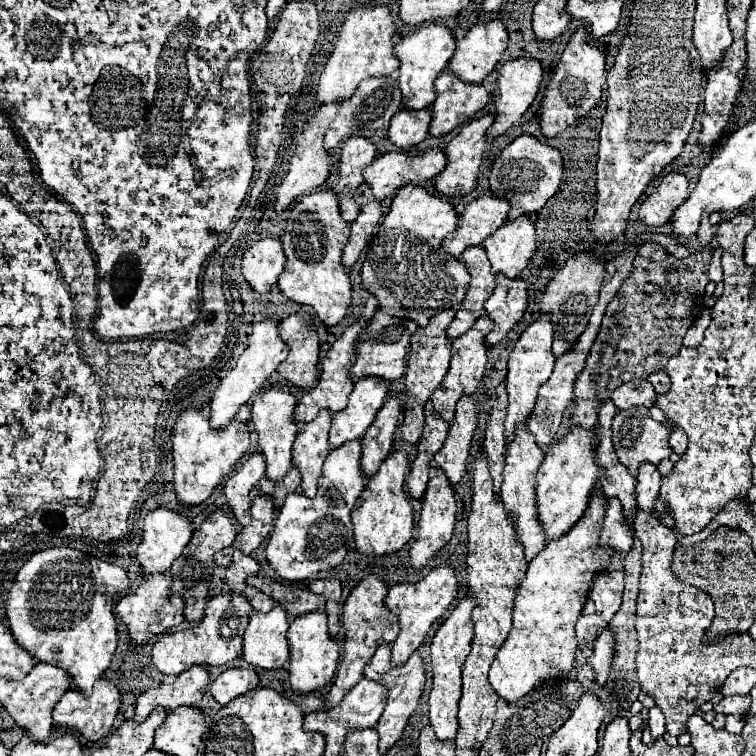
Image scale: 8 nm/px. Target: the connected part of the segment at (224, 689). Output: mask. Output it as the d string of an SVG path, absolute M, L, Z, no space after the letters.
M227 668L211 684L211 696L225 706L233 698L257 688L257 684L259 676L253 668Z

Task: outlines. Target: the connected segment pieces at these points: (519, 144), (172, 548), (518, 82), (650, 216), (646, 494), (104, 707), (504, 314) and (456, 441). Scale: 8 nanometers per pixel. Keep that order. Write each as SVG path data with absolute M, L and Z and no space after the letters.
M523 134L515 138L501 154L497 156L491 172L489 172L489 186L491 196L505 198L511 204L509 220L519 218L521 214L539 212L549 198L557 192L563 178L563 158L557 148L541 144L537 138Z
M167 508L149 512L143 526L143 540L137 548L137 562L145 576L167 572L189 544L191 534L189 518Z
M515 58L515 60L507 60L501 68L499 68L499 76L497 76L497 90L495 90L495 122L493 126L487 130L487 138L495 138L501 136L503 132L507 132L525 112L527 108L533 104L539 86L541 86L541 76L543 76L543 68L537 60L531 58Z
M669 172L641 204L639 218L645 226L653 226L653 228L665 226L671 220L673 210L681 206L687 198L689 198L689 182L685 174Z
M643 462L639 466L639 474L635 480L637 480L637 506L645 512L653 512L655 500L659 496L659 482L661 482L661 474L657 466Z
M99 678L95 682L95 686L93 686L93 694L91 696L83 696L79 690L65 692L65 696L57 702L57 706L53 710L53 724L55 724L55 728L75 730L83 738L87 738L89 742L99 742L111 732L111 726L113 726L113 722L117 718L119 706L121 706L119 690L109 680Z
M505 276L495 278L495 290L485 302L485 312L493 320L493 330L487 334L485 344L495 346L507 332L521 320L527 308L527 284L519 278L509 280Z
M465 396L457 402L457 412L449 426L449 436L445 440L445 446L441 448L439 454L435 454L431 462L431 466L441 468L447 474L451 486L455 486L465 474L465 464L475 426L477 426L475 402L471 400L471 396Z

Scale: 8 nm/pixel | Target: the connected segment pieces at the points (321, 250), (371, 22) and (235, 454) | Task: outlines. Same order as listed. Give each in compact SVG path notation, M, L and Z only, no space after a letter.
M317 188L293 204L285 216L285 234L281 238L287 264L279 276L279 290L297 304L307 304L325 326L337 326L351 302L351 280L341 270L341 254L347 244L351 224L347 224L337 206L337 196L329 188Z
M371 4L351 10L345 16L335 48L319 76L315 104L321 106L349 98L357 90L359 82L365 78L391 76L399 68L399 62L393 54L393 36L395 36L395 24L387 6Z
M187 410L177 418L173 428L173 458L175 458L175 494L177 502L183 506L199 506L205 502L215 486L227 478L243 454L249 450L249 424L233 418L229 426L215 432L209 426L207 410Z

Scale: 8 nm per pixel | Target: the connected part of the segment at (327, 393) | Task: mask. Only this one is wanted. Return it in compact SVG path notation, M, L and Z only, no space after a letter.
M359 320L357 324L349 326L339 340L333 342L331 350L329 350L329 352L325 354L325 358L321 360L321 372L319 372L319 382L317 382L317 386L311 388L311 390L299 400L299 404L297 404L297 408L295 408L295 414L293 414L293 422L311 422L321 410L329 410L331 414L335 414L335 412L339 412L339 410L343 410L343 408L347 406L347 398L349 398L349 394L351 394L351 390L353 390L353 382L351 382L351 378L349 378L349 366L353 366L353 362L355 362L355 352L353 352L353 348L355 348L355 342L357 342L357 338L359 338L359 334L361 334L361 330L363 330L365 326L367 326L367 320Z

